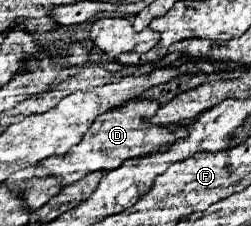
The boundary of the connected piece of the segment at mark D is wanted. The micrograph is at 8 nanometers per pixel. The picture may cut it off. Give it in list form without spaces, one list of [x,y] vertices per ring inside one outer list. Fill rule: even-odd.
[[[137,99],[119,109],[107,111],[105,115],[97,117],[97,121],[87,131],[87,137],[79,145],[70,149],[71,155],[67,155],[69,150],[65,155],[44,159],[39,165],[49,169],[63,185],[69,185],[69,183],[83,179],[85,175],[93,171],[111,171],[111,169],[117,169],[127,159],[145,157],[149,153],[167,149],[175,139],[183,139],[187,135],[187,127],[169,129],[169,127],[153,125],[149,119],[157,113],[157,109],[159,109],[157,101]]]

